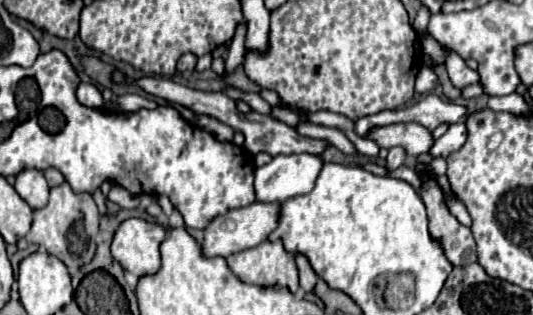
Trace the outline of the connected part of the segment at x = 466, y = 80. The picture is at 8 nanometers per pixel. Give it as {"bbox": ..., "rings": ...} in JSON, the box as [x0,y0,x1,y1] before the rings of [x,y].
{"bbox":[441,46,481,88],"rings":[[[441,46],[441,50],[443,50],[443,56],[445,56],[445,66],[447,66],[449,78],[457,88],[479,84],[479,80],[481,80],[479,72],[467,68],[465,60],[461,56],[457,56],[457,52],[453,52],[453,50],[445,48],[445,46]]]}

